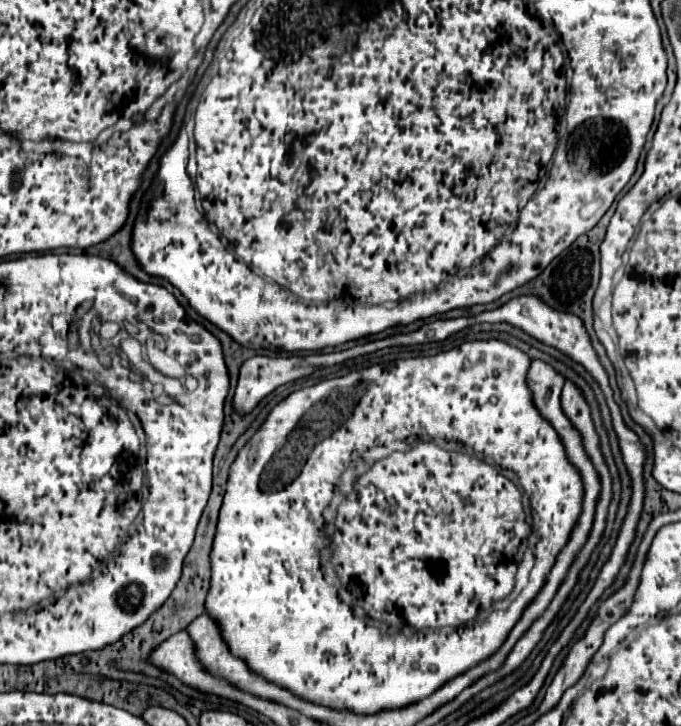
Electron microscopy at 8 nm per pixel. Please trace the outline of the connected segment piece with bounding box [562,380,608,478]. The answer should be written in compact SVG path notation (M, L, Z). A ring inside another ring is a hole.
M568 380L564 384L562 408L566 410L566 416L574 422L574 426L578 426L578 430L582 430L586 450L590 450L590 458L594 458L594 466L598 466L598 472L604 478L608 474L606 472L608 464L606 464L604 454L600 450L600 436L598 436L598 432L594 428L594 420L592 420L592 414L590 414L590 406L588 406L588 402L584 398L584 392L572 380Z

